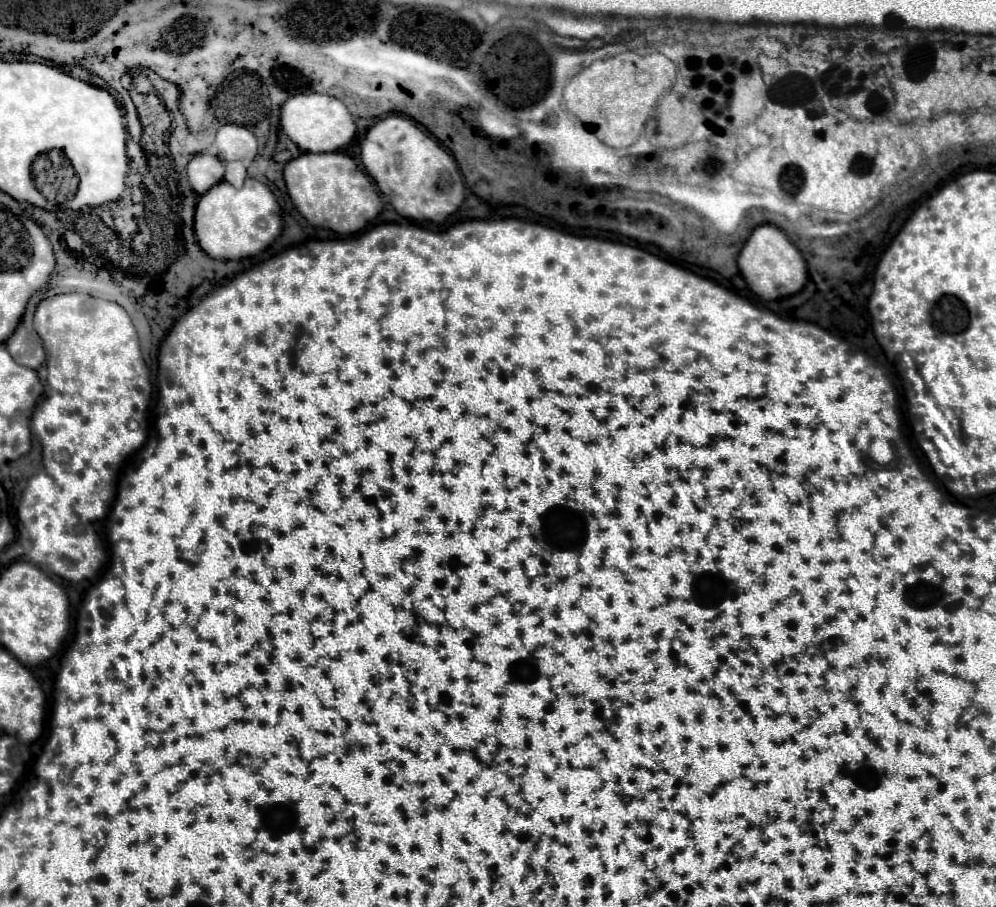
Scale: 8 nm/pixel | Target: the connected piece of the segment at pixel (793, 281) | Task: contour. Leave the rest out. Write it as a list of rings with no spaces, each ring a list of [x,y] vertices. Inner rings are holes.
[[[758,225],[752,231],[738,255],[738,269],[746,279],[748,287],[766,301],[798,293],[808,279],[808,269],[802,253],[790,243],[786,233],[774,225]]]

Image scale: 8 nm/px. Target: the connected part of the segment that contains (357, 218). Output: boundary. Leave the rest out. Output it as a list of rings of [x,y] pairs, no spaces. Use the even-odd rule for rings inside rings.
[[[302,153],[284,167],[288,195],[314,227],[336,233],[358,233],[382,211],[382,197],[374,181],[344,153]]]

